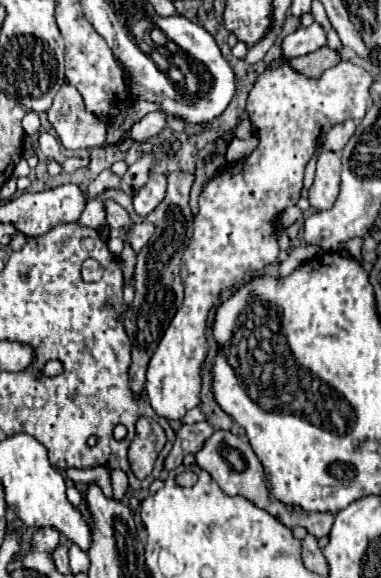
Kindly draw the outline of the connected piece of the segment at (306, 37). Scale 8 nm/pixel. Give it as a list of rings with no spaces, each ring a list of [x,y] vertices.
[[[314,22],[308,28],[298,28],[294,34],[288,34],[282,42],[282,54],[286,58],[296,58],[322,46],[326,46],[326,32],[318,22]]]

